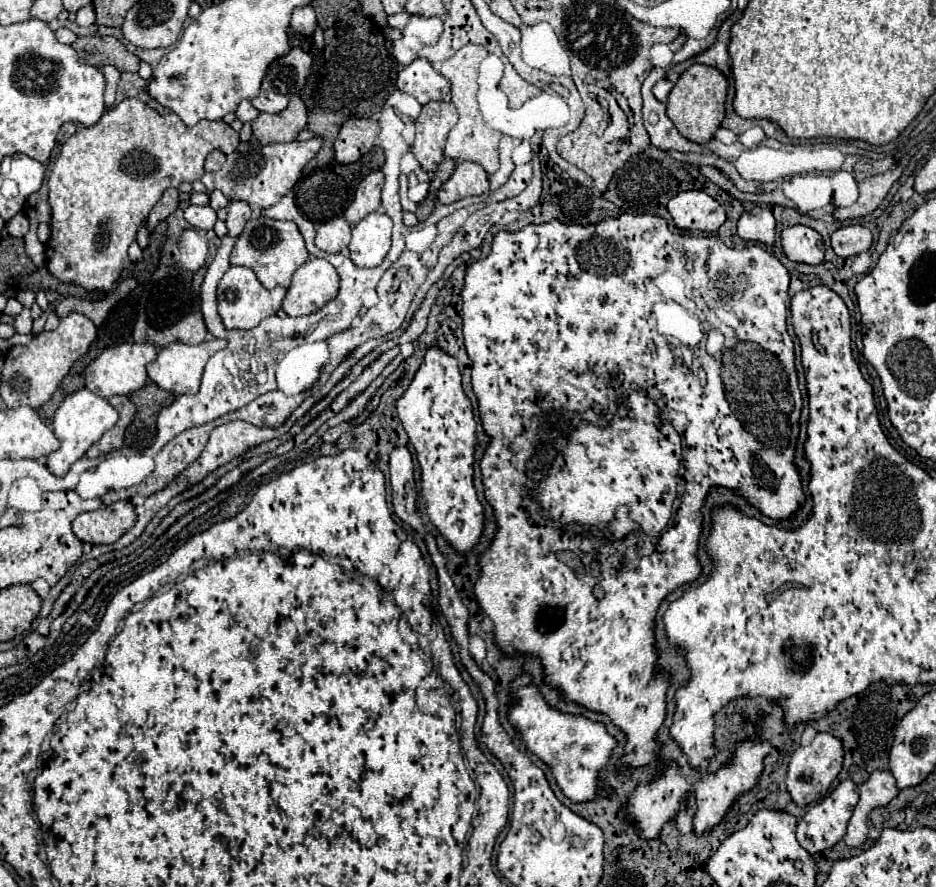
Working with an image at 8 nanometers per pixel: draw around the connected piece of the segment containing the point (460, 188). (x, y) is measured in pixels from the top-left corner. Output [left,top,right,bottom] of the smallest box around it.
[438,162,488,204]

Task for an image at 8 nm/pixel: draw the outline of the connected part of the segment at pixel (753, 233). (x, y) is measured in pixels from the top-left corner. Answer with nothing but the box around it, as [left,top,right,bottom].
[738,206,776,244]

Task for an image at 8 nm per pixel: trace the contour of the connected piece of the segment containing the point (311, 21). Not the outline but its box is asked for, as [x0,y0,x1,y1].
[290,6,316,36]

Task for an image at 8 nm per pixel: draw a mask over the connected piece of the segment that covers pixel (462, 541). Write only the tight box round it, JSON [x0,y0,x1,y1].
[396,348,484,554]

